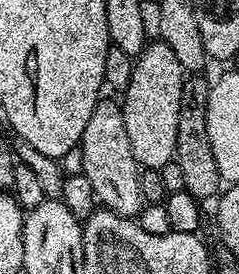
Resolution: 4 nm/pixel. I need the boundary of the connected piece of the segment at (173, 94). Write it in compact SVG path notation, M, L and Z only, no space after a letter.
M162 41L148 42L134 61L133 77L129 77L129 85L121 93L125 133L129 133L129 145L140 168L161 169L175 158L177 113L181 113L185 72L173 49Z

